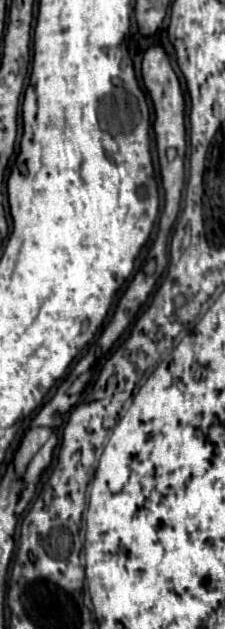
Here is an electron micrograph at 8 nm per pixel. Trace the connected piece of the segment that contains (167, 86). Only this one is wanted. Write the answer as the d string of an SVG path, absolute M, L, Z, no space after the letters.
M152 45L146 49L144 59L142 59L142 79L144 85L152 97L154 103L154 131L156 135L186 135L184 127L184 95L180 89L180 81L172 69L170 57L166 55L166 49L162 45Z

